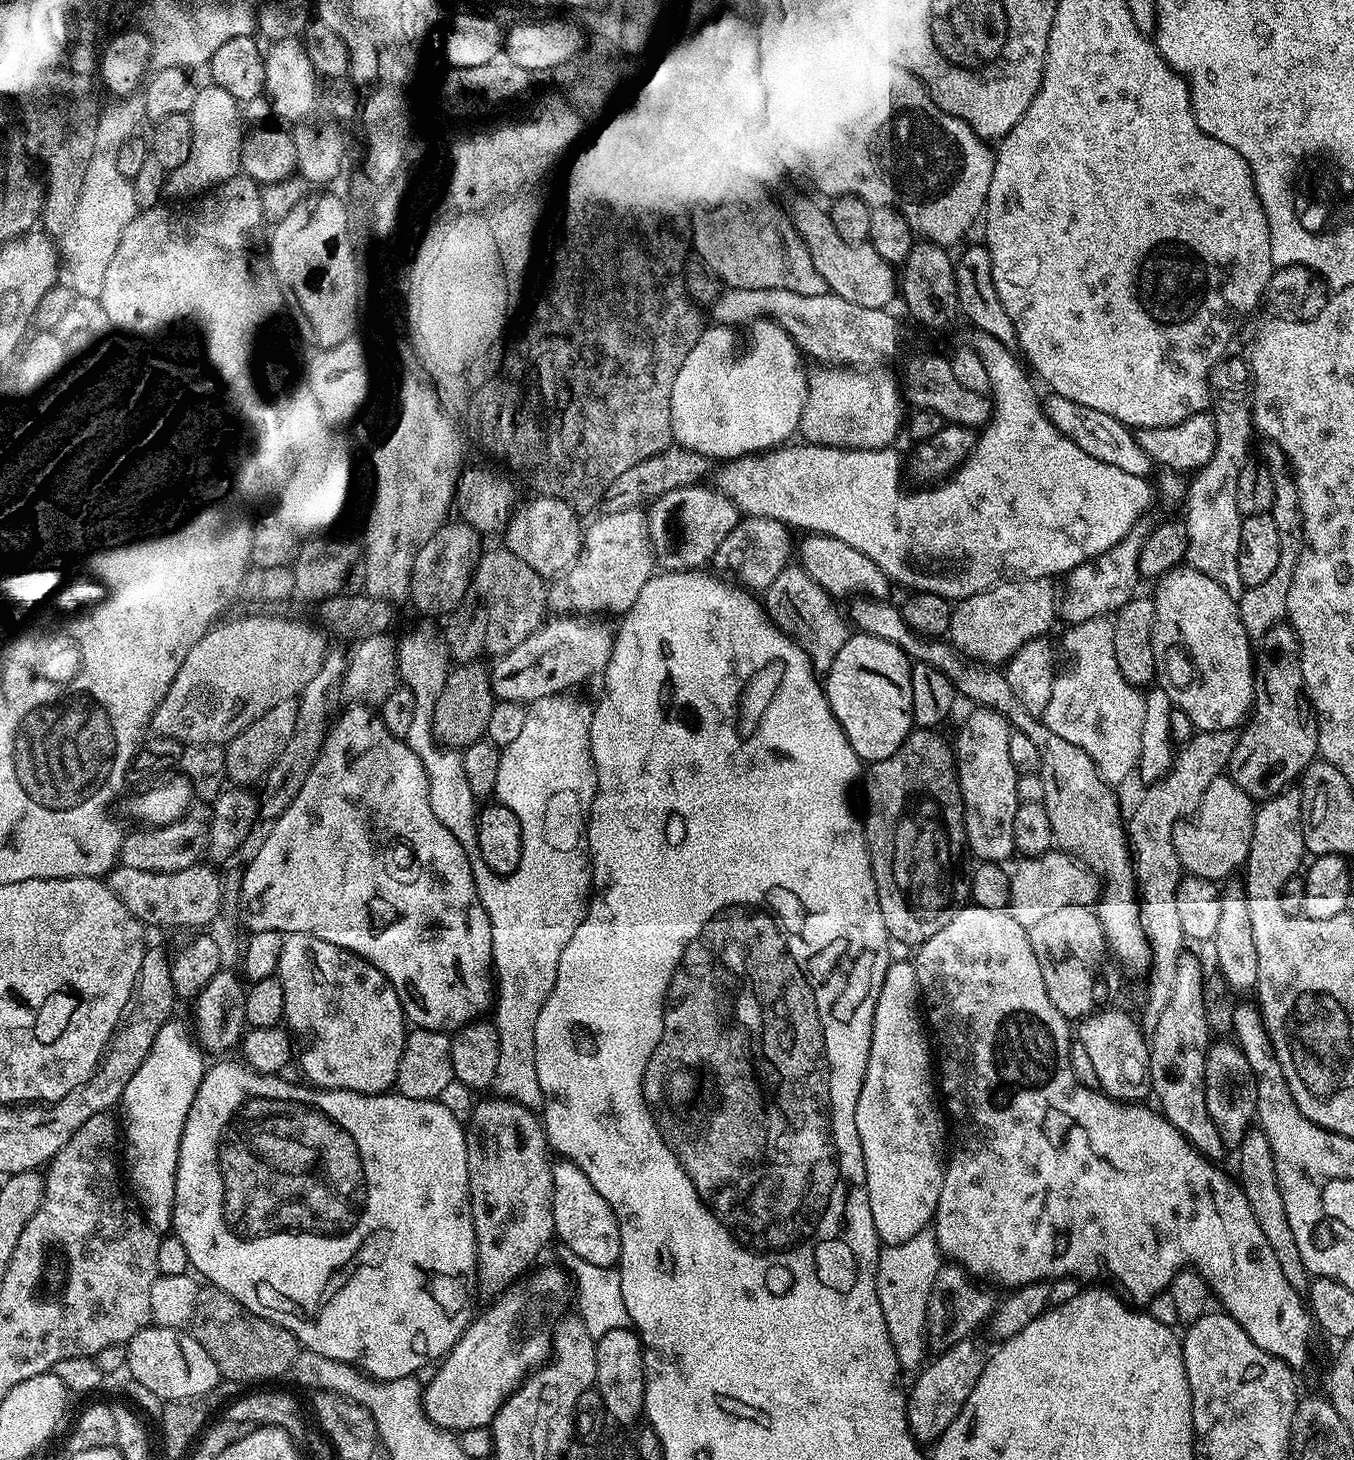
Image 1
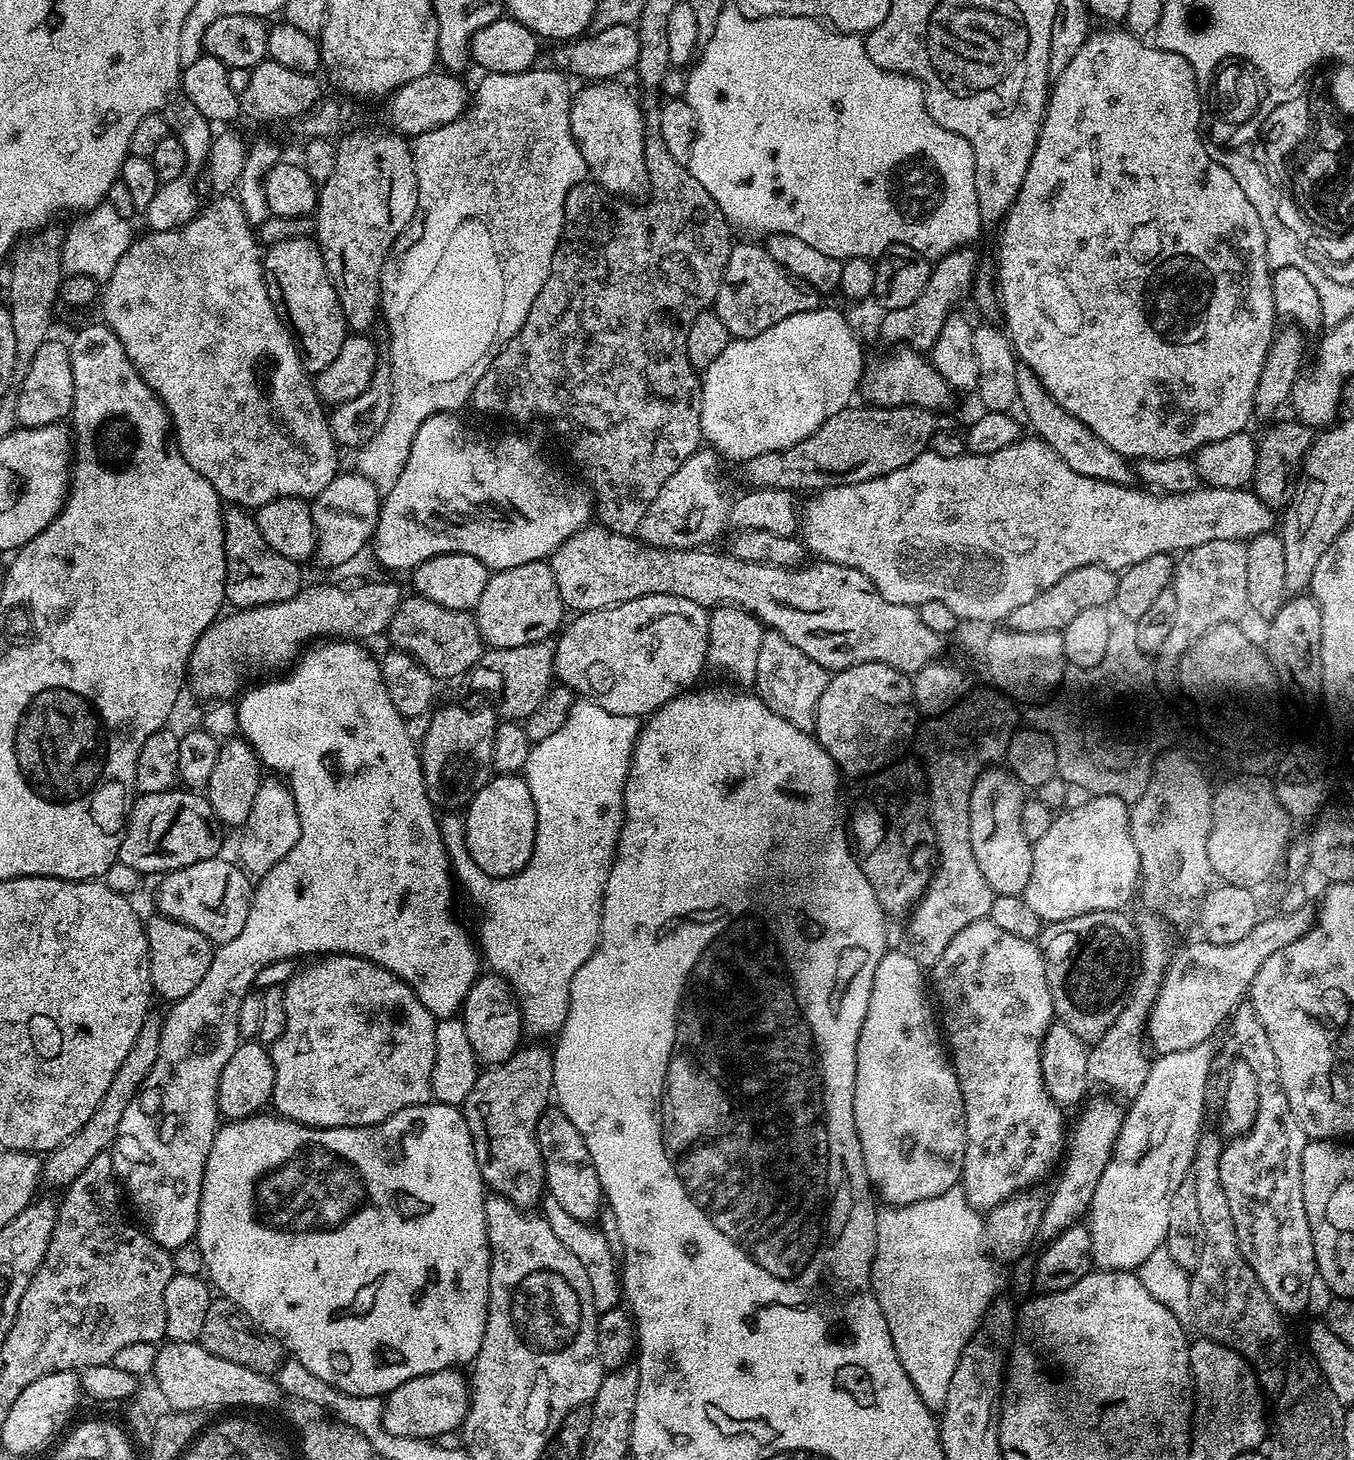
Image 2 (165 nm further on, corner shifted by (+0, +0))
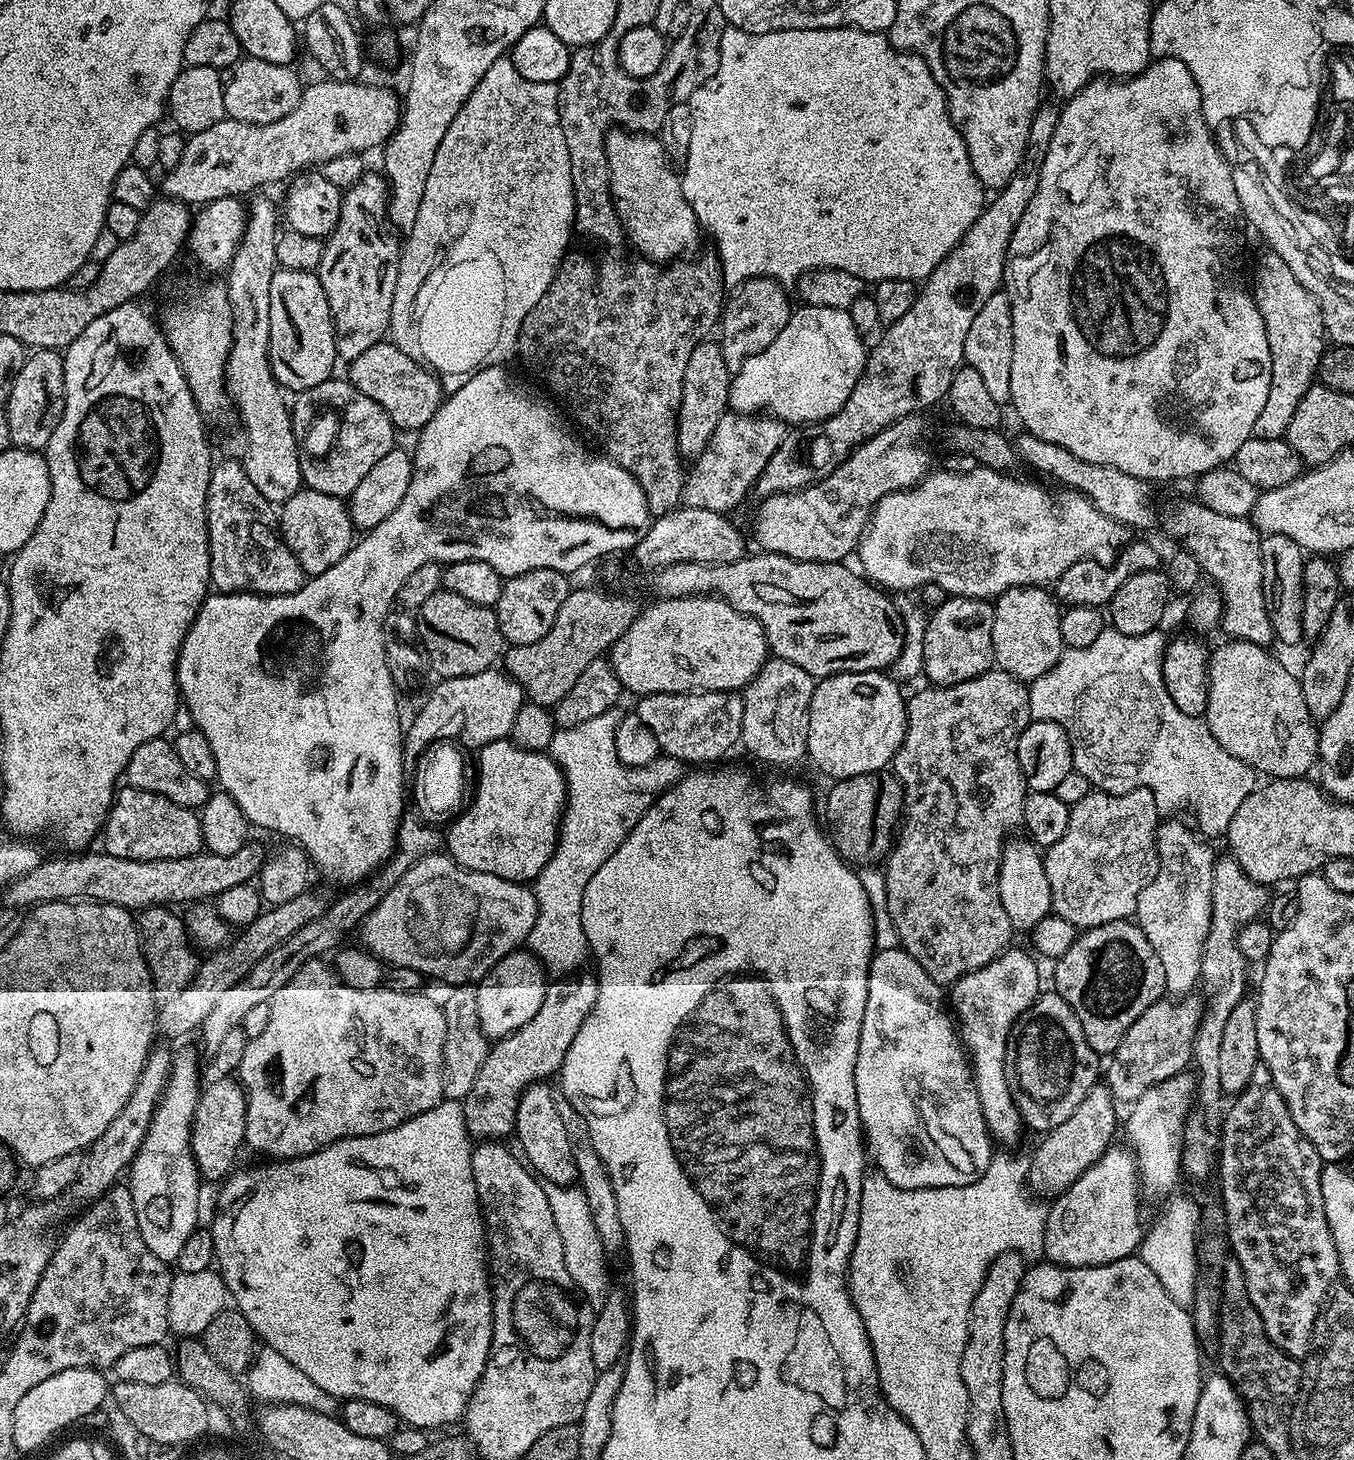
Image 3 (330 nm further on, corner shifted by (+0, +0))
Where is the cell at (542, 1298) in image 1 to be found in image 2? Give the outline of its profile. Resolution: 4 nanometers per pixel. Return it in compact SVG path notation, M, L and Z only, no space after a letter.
M447 1368L402 1382L402 1386L383 1397L382 1426L390 1430L390 1434L415 1440L435 1441L438 1434L457 1431L463 1425L470 1403L470 1384L462 1373Z

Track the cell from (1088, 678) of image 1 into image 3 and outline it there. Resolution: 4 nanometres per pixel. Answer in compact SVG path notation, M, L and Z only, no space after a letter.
M1104 626L1101 634L1094 642L1090 643L1090 646L1086 646L1084 649L1065 647L1058 663L1049 672L1042 674L1042 678L1033 680L1028 684L1030 714L1032 715L1032 720L1058 722L1058 726L1062 726L1066 730L1066 734L1070 738L1070 746L1072 747L1072 767L1078 774L1086 774L1086 778L1092 784L1093 789L1102 792L1118 793L1129 792L1131 788L1149 788L1154 794L1156 805L1162 814L1193 812L1196 815L1197 825L1195 824L1195 827L1205 837L1223 837L1230 826L1230 818L1234 818L1234 810L1238 810L1238 806L1242 806L1242 802L1258 786L1258 773L1250 765L1243 764L1241 760L1234 758L1230 754L1230 750L1222 750L1222 746L1218 746L1218 738L1214 738L1214 734L1208 728L1207 719L1184 714L1178 710L1173 699L1170 698L1170 694L1167 693L1168 685L1163 682L1163 658L1166 637L1164 638L1162 633L1163 631L1157 630L1155 632L1147 632L1146 634L1122 634L1116 628Z

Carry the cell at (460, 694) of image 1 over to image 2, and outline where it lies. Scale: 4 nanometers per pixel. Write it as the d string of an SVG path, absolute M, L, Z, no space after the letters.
M551 639L530 642L526 646L488 648L480 653L478 662L466 673L466 681L474 691L485 692L493 700L491 703L501 721L523 722L530 714L534 714L538 702L542 702L548 689L553 687L552 663L555 653Z

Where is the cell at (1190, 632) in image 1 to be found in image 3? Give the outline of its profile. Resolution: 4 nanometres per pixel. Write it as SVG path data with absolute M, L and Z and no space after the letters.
M1231 638L1223 642L1225 644L1218 645L1216 649L1213 647L1208 657L1206 719L1214 738L1218 738L1218 746L1222 746L1222 750L1230 750L1234 758L1250 765L1257 773L1264 775L1265 772L1265 777L1281 780L1307 777L1318 760L1318 724L1306 708L1297 673L1292 673L1278 657L1271 656L1263 644Z

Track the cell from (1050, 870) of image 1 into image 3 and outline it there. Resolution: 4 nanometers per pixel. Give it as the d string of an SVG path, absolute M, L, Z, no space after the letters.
M1131 788L1129 792L1118 793L1093 790L1088 793L1086 798L1082 798L1082 802L1071 805L1071 809L1072 813L1070 814L1070 822L1066 826L1066 834L1062 834L1062 838L1058 838L1058 842L1054 842L1054 846L1050 846L1043 853L1046 879L1050 882L1050 894L1052 895L1052 912L1066 918L1066 922L1073 924L1077 930L1135 917L1138 894L1142 893L1143 888L1154 878L1157 866L1156 832L1162 823L1162 813L1158 810L1154 794L1149 788Z

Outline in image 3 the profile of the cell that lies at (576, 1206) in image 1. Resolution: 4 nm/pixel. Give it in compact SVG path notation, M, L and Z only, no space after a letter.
M548 1082L532 1084L524 1091L518 1102L514 1136L520 1139L519 1151L523 1159L541 1181L572 1186L577 1183L574 1154L570 1154L570 1138L566 1138L566 1129L562 1127L562 1118L558 1115L557 1093L552 1093L550 1085Z

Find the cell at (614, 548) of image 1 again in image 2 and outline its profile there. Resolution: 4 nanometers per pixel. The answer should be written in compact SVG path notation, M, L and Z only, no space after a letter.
M704 446L690 454L690 458L686 458L686 462L682 462L670 478L666 478L666 486L658 490L658 498L650 502L650 510L646 510L646 516L640 523L639 539L655 548L711 545L708 543L723 530L728 516L730 520L730 500L728 504L728 492L720 481L720 464L721 457L711 447Z

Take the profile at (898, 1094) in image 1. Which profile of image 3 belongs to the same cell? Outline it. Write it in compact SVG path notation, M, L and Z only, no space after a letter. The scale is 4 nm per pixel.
M882 948L873 955L868 968L866 1014L862 1018L854 1086L871 1163L873 1160L873 1165L894 1186L906 1190L945 1188L954 1186L958 1180L962 1184L980 1180L994 1155L994 1141L982 1118L982 1102L978 1102L970 1057L946 1007L945 993L943 996L940 992L941 985L934 983L903 948Z

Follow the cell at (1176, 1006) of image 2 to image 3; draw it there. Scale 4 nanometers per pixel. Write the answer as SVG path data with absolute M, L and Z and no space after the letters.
M1180 998L1173 1002L1171 999L1155 1000L1143 1014L1138 1018L1138 1022L1134 1022L1134 1026L1130 1026L1130 1030L1126 1030L1126 1034L1122 1038L1122 1042L1118 1042L1118 1046L1110 1053L1109 1064L1106 1064L1106 1083L1110 1091L1112 1091L1112 1099L1117 1102L1133 1102L1140 1095L1146 1093L1155 1084L1164 1082L1172 1075L1178 1075L1185 1071L1192 1064L1192 1043L1194 1042L1194 1034L1198 1034L1198 1026L1200 1025L1200 1014L1202 1011L1201 1001L1193 998Z

